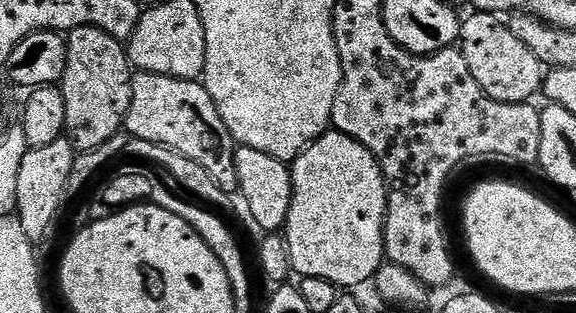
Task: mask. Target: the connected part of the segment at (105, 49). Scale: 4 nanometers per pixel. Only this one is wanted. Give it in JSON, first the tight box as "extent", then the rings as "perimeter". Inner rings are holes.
{"extent":[59,25,134,153],"perimeter":[[[84,25],[78,29],[69,30],[65,46],[67,47],[67,67],[59,82],[66,108],[64,132],[74,149],[87,153],[103,146],[103,143],[107,143],[113,135],[125,129],[125,116],[131,107],[134,70],[129,64],[126,46],[111,35],[107,35],[107,31],[94,25]]]}

